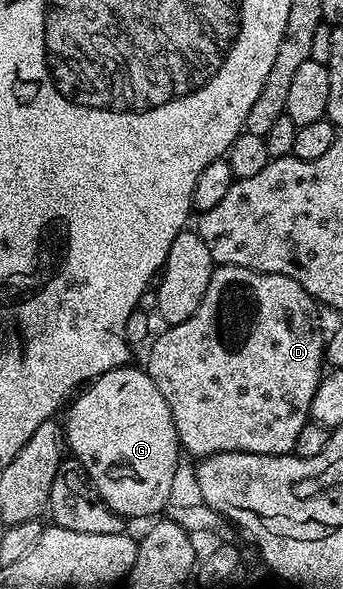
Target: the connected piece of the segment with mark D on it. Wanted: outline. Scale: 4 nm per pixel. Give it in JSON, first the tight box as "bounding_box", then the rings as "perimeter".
{"bounding_box":[145,265,325,460],"perimeter":[[[216,265],[215,271],[211,273],[211,279],[209,280],[209,288],[205,288],[205,296],[201,300],[201,304],[197,308],[197,312],[193,312],[193,316],[189,316],[189,320],[185,320],[181,324],[176,326],[167,326],[164,329],[164,334],[156,340],[152,341],[151,355],[147,358],[145,363],[145,369],[147,375],[153,380],[153,384],[157,384],[157,388],[161,392],[161,396],[165,396],[165,404],[169,404],[169,412],[173,416],[175,421],[175,427],[177,428],[177,436],[179,437],[179,445],[184,451],[187,450],[191,454],[196,454],[196,459],[202,460],[207,457],[208,454],[219,454],[222,450],[232,450],[233,452],[241,452],[242,454],[289,454],[292,453],[297,444],[297,432],[301,432],[301,428],[305,428],[305,424],[309,421],[311,416],[311,405],[313,404],[313,392],[317,392],[319,382],[323,378],[325,373],[325,330],[319,327],[319,310],[314,298],[312,298],[309,292],[305,292],[305,288],[301,288],[301,284],[297,284],[297,280],[293,280],[289,276],[281,276],[280,274],[262,274],[256,270],[250,270],[249,268],[237,268],[236,266],[221,266]]]}

